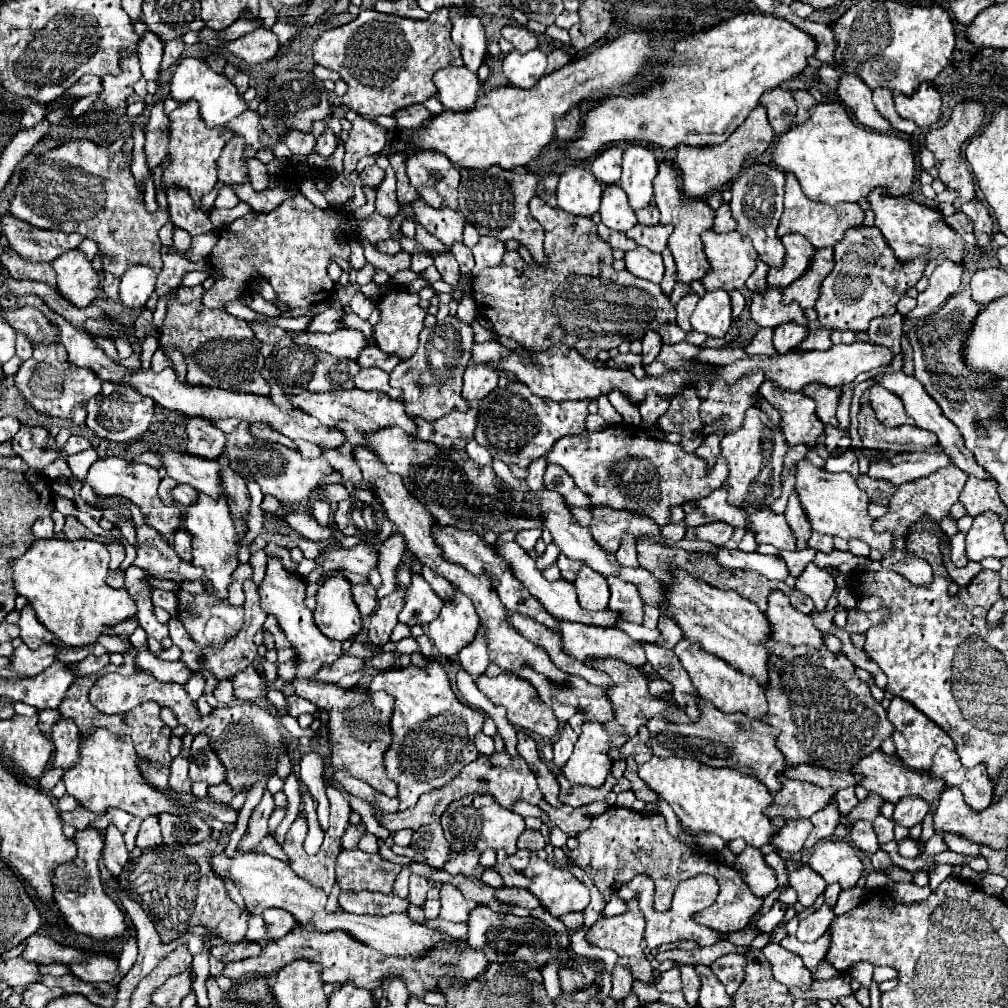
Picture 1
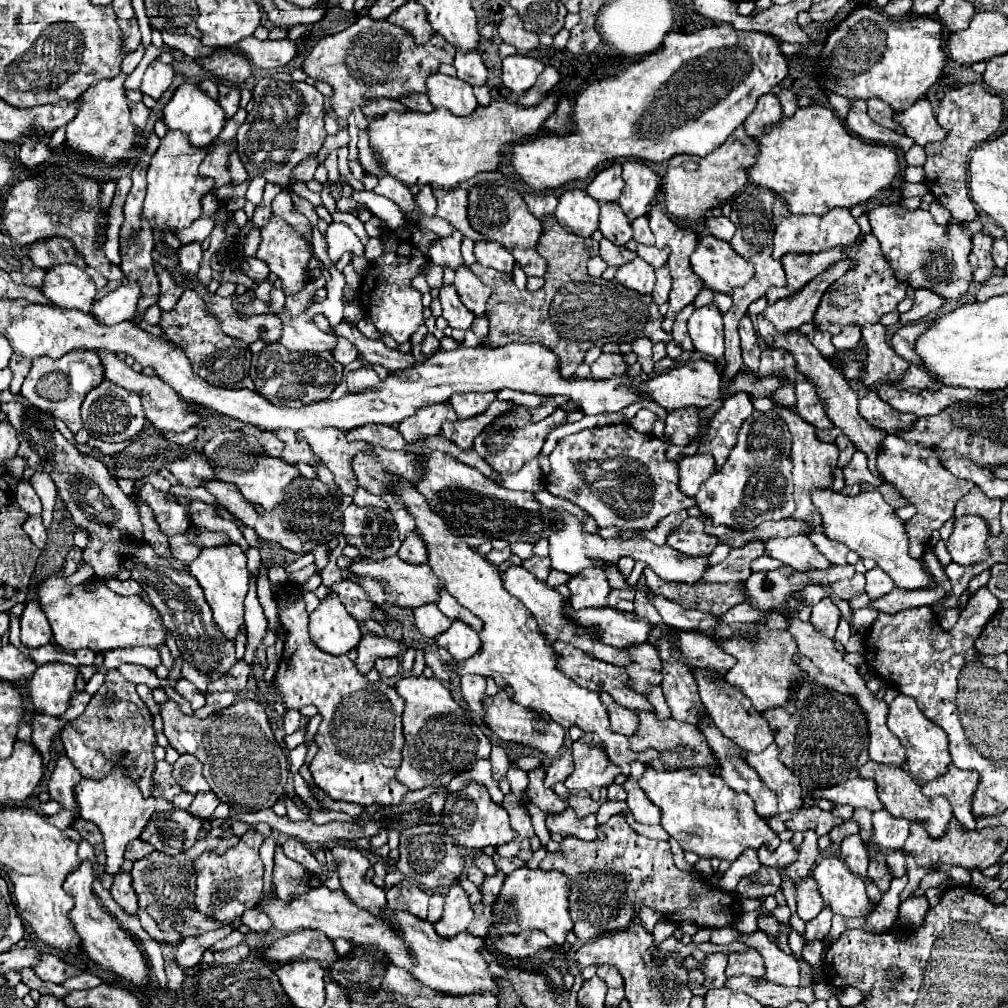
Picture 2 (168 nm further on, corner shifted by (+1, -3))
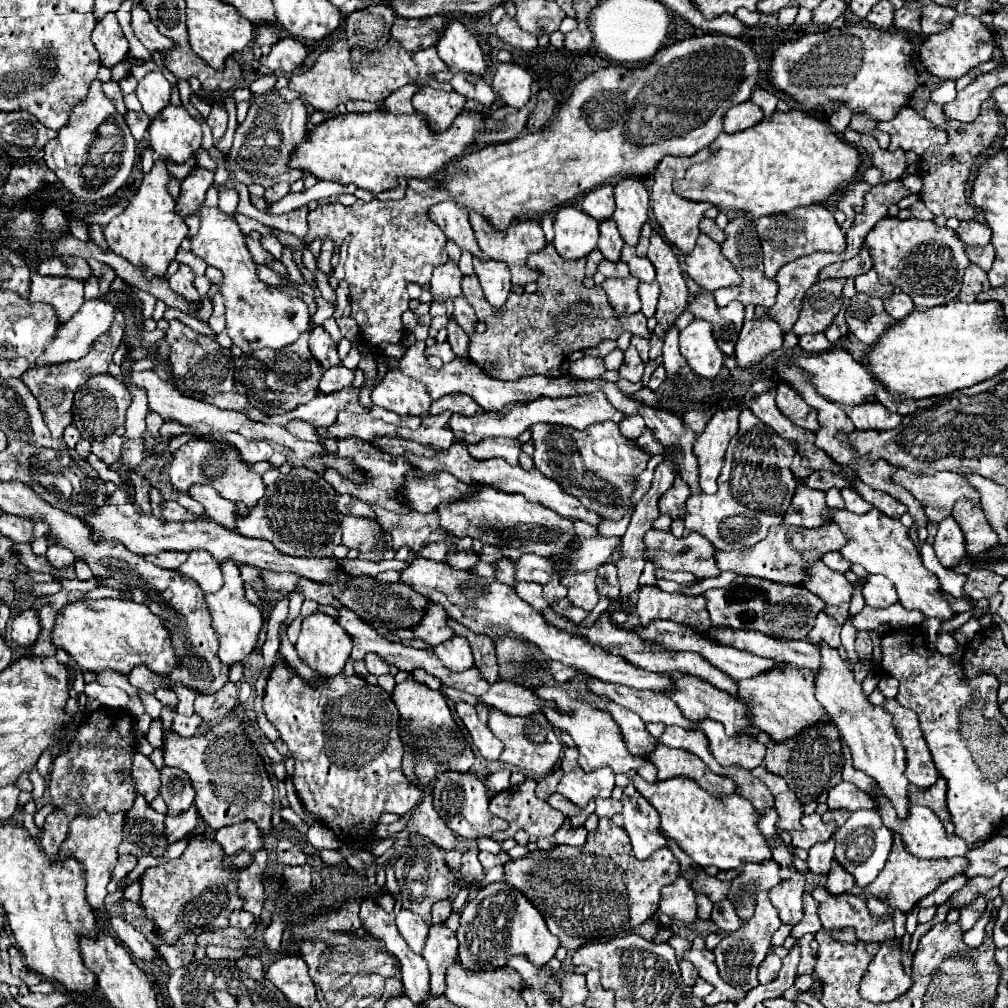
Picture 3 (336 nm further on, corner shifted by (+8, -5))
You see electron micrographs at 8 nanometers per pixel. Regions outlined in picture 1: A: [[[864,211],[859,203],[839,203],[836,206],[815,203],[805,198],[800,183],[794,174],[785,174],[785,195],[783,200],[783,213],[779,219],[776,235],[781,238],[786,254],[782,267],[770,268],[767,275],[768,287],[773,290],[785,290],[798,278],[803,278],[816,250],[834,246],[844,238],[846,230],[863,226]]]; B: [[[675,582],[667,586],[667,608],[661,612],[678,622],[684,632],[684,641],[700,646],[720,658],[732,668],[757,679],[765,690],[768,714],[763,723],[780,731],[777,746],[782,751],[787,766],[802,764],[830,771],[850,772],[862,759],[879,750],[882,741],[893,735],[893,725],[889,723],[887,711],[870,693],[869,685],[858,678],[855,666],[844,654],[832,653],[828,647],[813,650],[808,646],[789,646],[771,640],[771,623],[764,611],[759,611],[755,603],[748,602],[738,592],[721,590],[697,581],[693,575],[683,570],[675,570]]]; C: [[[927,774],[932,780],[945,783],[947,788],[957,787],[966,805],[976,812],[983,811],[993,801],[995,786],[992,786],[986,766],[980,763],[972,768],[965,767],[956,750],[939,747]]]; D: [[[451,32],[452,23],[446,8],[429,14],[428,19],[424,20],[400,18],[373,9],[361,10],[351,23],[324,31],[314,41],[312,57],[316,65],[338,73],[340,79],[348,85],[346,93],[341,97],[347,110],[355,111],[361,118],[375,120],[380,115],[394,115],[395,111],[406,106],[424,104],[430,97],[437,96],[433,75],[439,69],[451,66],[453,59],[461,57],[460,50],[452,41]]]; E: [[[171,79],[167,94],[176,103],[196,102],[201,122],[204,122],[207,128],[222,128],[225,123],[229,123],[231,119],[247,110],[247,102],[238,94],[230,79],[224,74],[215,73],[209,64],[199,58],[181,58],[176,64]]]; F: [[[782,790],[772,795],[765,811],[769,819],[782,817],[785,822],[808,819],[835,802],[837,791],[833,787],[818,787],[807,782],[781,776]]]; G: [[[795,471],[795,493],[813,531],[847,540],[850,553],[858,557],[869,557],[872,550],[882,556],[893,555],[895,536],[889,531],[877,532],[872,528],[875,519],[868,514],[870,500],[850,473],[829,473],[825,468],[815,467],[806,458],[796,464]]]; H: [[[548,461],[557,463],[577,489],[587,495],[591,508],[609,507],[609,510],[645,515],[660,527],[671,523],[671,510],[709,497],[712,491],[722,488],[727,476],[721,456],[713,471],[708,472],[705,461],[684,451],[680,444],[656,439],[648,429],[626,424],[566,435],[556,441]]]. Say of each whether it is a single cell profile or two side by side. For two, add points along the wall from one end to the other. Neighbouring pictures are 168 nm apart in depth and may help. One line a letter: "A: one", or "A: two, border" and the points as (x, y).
A: two, border (781, 238), (786, 233), (799, 233), (817, 249)
B: two, border (770, 640), (766, 642), (768, 683), (765, 690)
C: one
D: one
E: one
F: one
G: two, border (847, 540), (849, 538), (857, 538), (871, 550)
H: one

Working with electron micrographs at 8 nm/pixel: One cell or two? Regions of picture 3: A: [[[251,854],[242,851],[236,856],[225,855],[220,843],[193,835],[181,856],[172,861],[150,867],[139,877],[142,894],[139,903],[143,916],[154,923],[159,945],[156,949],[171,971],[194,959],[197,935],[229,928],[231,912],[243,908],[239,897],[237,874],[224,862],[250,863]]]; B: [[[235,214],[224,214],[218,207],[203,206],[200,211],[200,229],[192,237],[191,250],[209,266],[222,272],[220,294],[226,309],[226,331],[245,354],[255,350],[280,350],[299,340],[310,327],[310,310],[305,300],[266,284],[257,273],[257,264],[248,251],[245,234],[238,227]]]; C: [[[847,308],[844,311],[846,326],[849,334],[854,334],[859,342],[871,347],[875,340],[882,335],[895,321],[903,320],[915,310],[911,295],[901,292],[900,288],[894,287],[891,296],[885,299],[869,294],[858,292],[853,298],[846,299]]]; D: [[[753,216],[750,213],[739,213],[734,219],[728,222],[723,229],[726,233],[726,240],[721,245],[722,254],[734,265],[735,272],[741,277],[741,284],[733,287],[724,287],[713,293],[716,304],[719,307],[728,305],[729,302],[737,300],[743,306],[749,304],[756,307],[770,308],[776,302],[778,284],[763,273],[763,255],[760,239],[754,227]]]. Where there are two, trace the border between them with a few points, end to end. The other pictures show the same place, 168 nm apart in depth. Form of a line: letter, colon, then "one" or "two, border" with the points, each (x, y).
A: two, border (196, 935), (190, 932), (186, 933), (173, 944), (160, 942)
B: one
C: two, border (883, 299), (883, 309), (894, 321)
D: one

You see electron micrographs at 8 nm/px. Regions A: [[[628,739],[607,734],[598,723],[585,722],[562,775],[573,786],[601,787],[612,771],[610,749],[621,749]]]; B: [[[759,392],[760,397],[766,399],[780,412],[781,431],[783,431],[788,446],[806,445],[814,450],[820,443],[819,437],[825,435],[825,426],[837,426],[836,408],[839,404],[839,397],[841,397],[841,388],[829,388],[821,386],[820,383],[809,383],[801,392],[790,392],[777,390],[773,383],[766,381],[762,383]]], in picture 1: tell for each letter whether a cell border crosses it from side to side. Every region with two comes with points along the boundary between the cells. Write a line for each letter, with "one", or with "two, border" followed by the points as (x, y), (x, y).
A: one
B: two, border (800, 393), (812, 400), (815, 415), (825, 425)

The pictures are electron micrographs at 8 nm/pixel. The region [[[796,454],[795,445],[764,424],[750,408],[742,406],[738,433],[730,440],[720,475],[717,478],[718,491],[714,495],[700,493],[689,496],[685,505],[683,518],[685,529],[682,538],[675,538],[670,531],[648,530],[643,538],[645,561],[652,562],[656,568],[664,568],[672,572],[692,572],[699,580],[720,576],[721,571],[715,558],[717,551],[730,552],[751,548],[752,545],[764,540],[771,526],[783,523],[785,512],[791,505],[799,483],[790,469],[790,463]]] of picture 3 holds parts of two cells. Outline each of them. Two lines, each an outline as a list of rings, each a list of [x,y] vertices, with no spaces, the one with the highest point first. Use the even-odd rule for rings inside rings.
[[[742,406],[739,430],[726,449],[718,491],[714,495],[690,495],[685,505],[683,537],[696,532],[712,543],[716,551],[741,551],[758,544],[771,526],[783,523],[785,512],[799,483],[790,469],[797,450],[795,445],[780,437],[757,415]]]
[[[648,530],[643,538],[645,561],[652,562],[656,568],[664,568],[664,570],[676,572],[685,571],[692,574],[699,580],[706,578],[714,578],[720,576],[720,568],[716,562],[716,549],[712,543],[706,540],[704,536],[696,532],[682,538],[675,538],[670,531]]]

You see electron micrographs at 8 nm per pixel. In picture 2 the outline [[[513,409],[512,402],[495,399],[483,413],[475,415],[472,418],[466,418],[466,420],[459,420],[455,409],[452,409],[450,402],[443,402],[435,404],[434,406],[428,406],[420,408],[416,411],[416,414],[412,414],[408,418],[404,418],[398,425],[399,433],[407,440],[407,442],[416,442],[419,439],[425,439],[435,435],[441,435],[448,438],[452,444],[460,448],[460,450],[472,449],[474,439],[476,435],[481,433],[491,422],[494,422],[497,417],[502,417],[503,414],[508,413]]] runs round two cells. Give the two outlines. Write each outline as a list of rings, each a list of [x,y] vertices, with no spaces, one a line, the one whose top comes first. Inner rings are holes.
[[[495,399],[483,413],[475,415],[466,420],[445,421],[440,430],[440,435],[448,438],[452,444],[460,448],[460,450],[472,449],[476,435],[481,433],[491,422],[497,417],[502,417],[513,409],[512,402]]]
[[[443,402],[420,408],[416,414],[404,418],[398,425],[399,433],[407,442],[416,442],[435,435],[440,435],[443,422],[458,420],[450,402]]]

